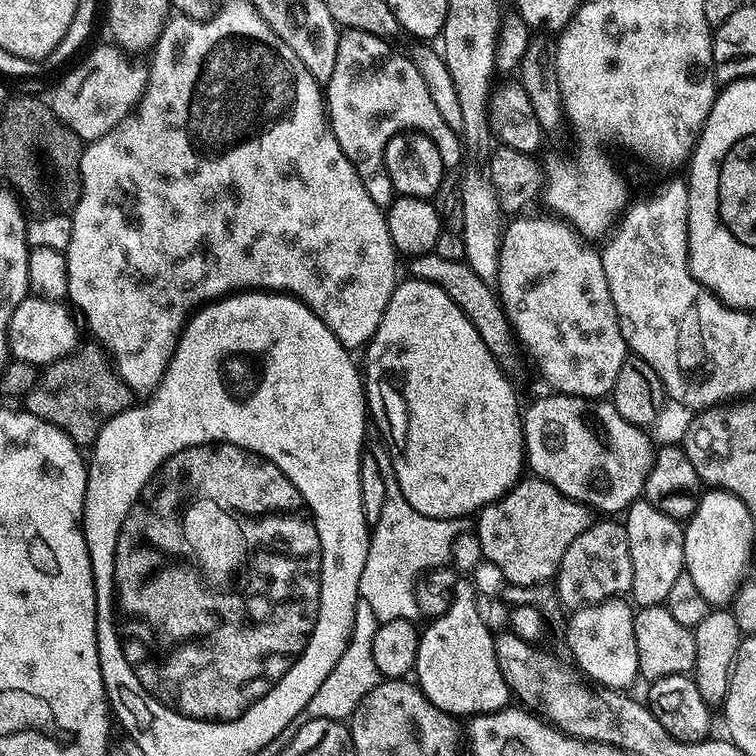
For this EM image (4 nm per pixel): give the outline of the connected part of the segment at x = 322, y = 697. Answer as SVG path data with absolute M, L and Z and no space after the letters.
M363 602L357 603L352 636L348 640L346 650L342 650L342 658L338 658L334 670L326 674L326 682L318 686L318 694L310 698L306 709L307 719L326 718L327 720L347 721L352 711L358 706L358 702L362 702L362 698L366 698L366 694L370 694L370 690L374 690L374 686L380 683L382 677L378 666L374 666L372 657L377 627L378 622L374 618L374 610L370 610L370 606L366 606Z

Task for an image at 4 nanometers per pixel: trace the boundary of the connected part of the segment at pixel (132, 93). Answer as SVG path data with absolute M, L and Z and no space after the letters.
M103 47L101 51L85 55L77 68L60 76L64 84L61 84L60 92L50 99L52 113L84 142L112 132L118 122L133 112L148 85L149 65L135 58L135 55L113 47Z

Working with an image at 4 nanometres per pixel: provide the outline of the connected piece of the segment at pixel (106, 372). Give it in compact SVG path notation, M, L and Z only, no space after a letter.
M95 342L87 343L47 365L26 397L27 412L60 428L78 446L95 444L100 427L134 404L134 393L112 367L108 353Z

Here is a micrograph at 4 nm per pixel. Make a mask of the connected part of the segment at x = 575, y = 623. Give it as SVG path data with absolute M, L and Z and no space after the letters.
M624 598L604 600L601 604L588 604L585 608L575 609L569 615L572 617L569 618L568 629L564 632L568 639L568 652L573 656L571 659L575 667L599 687L628 690L640 676L633 615L633 605Z

